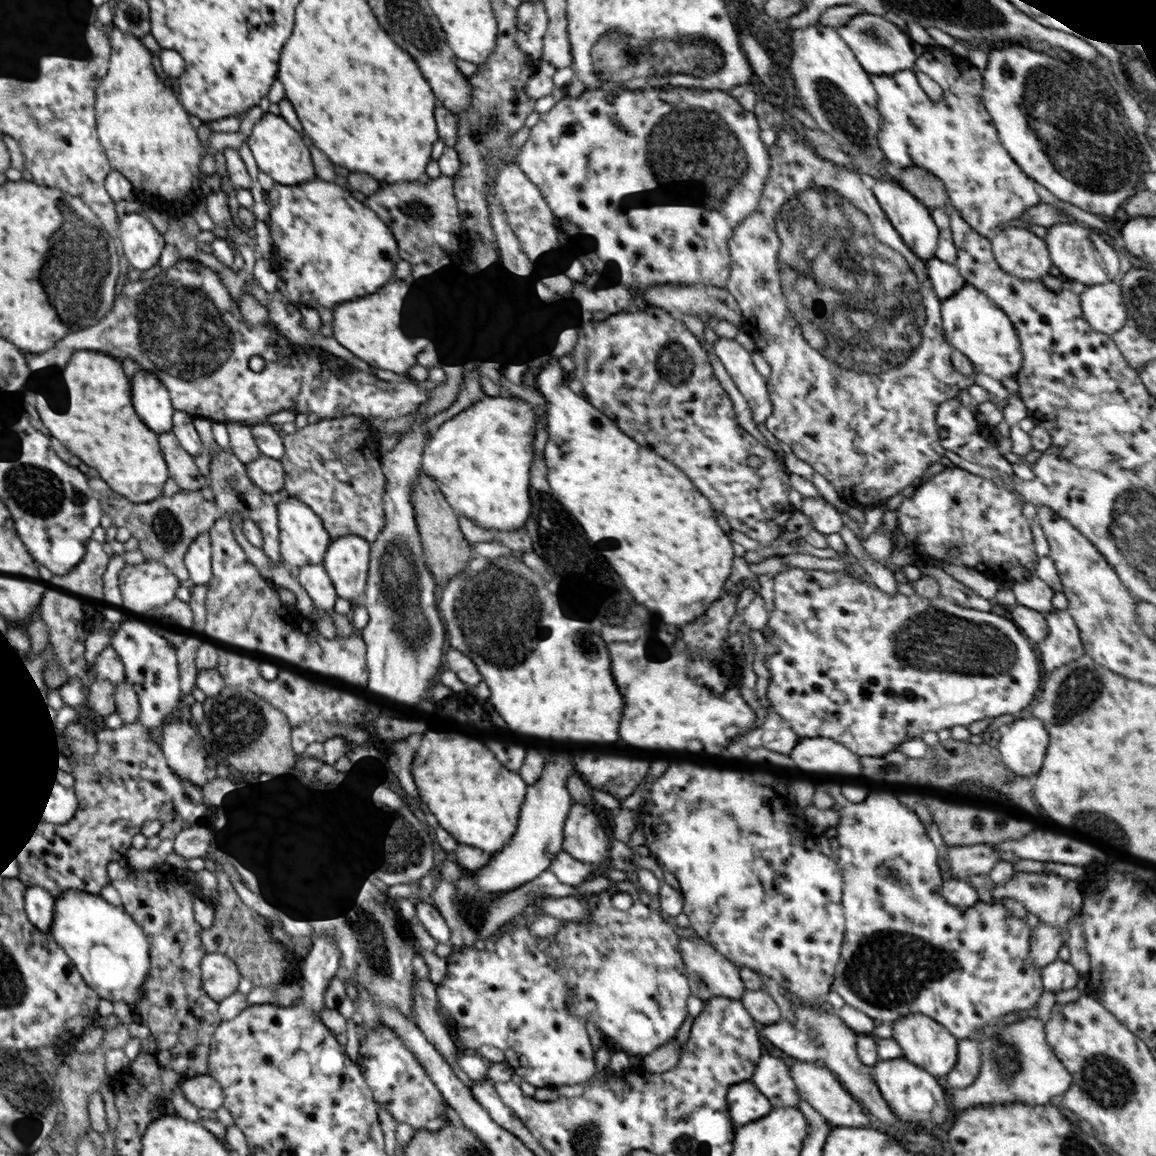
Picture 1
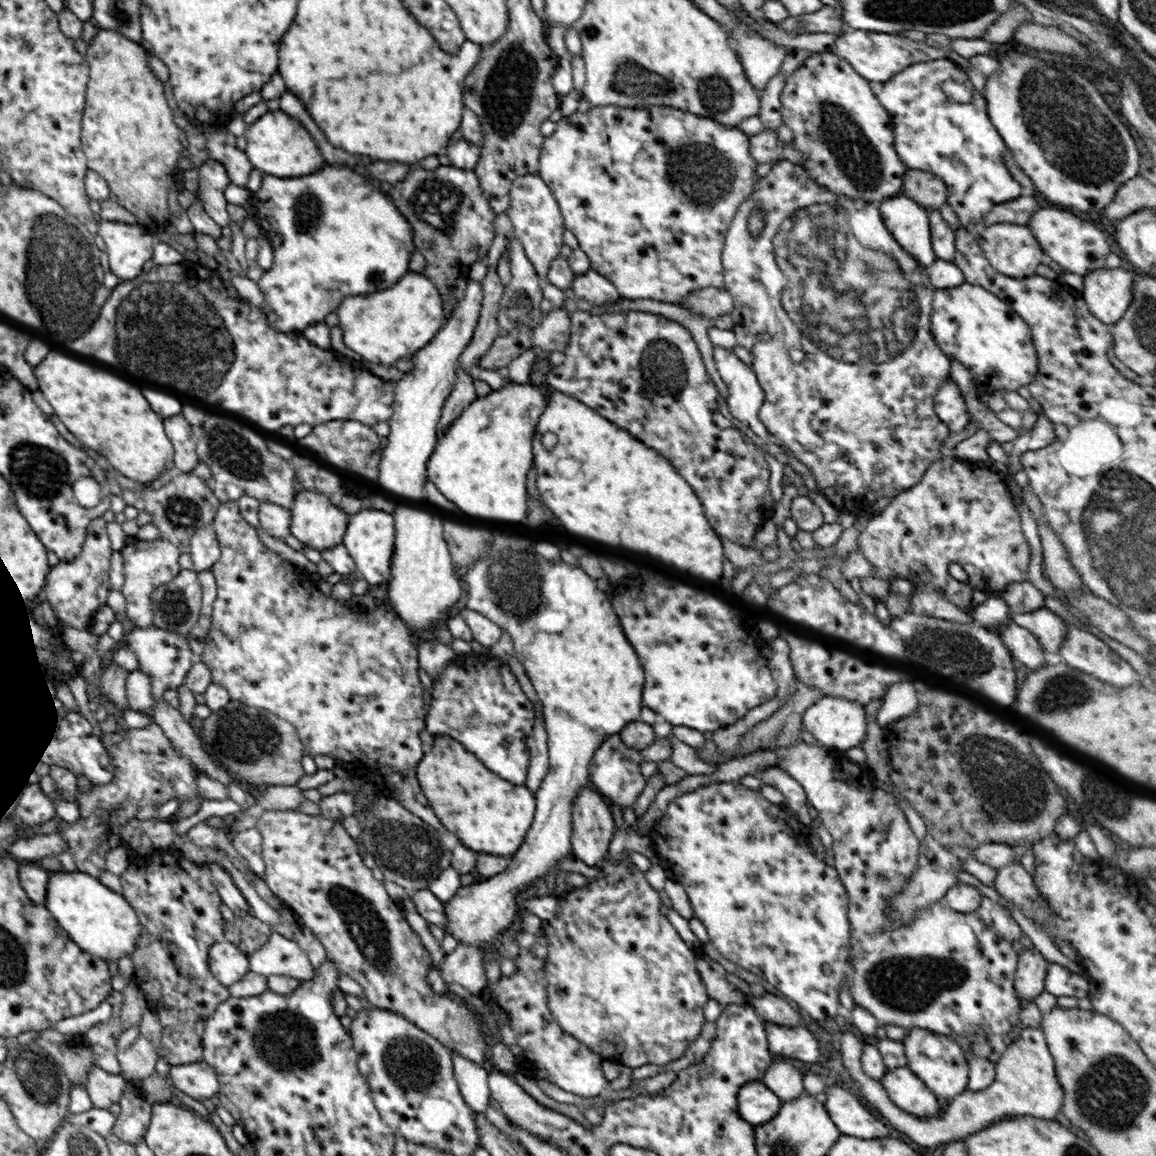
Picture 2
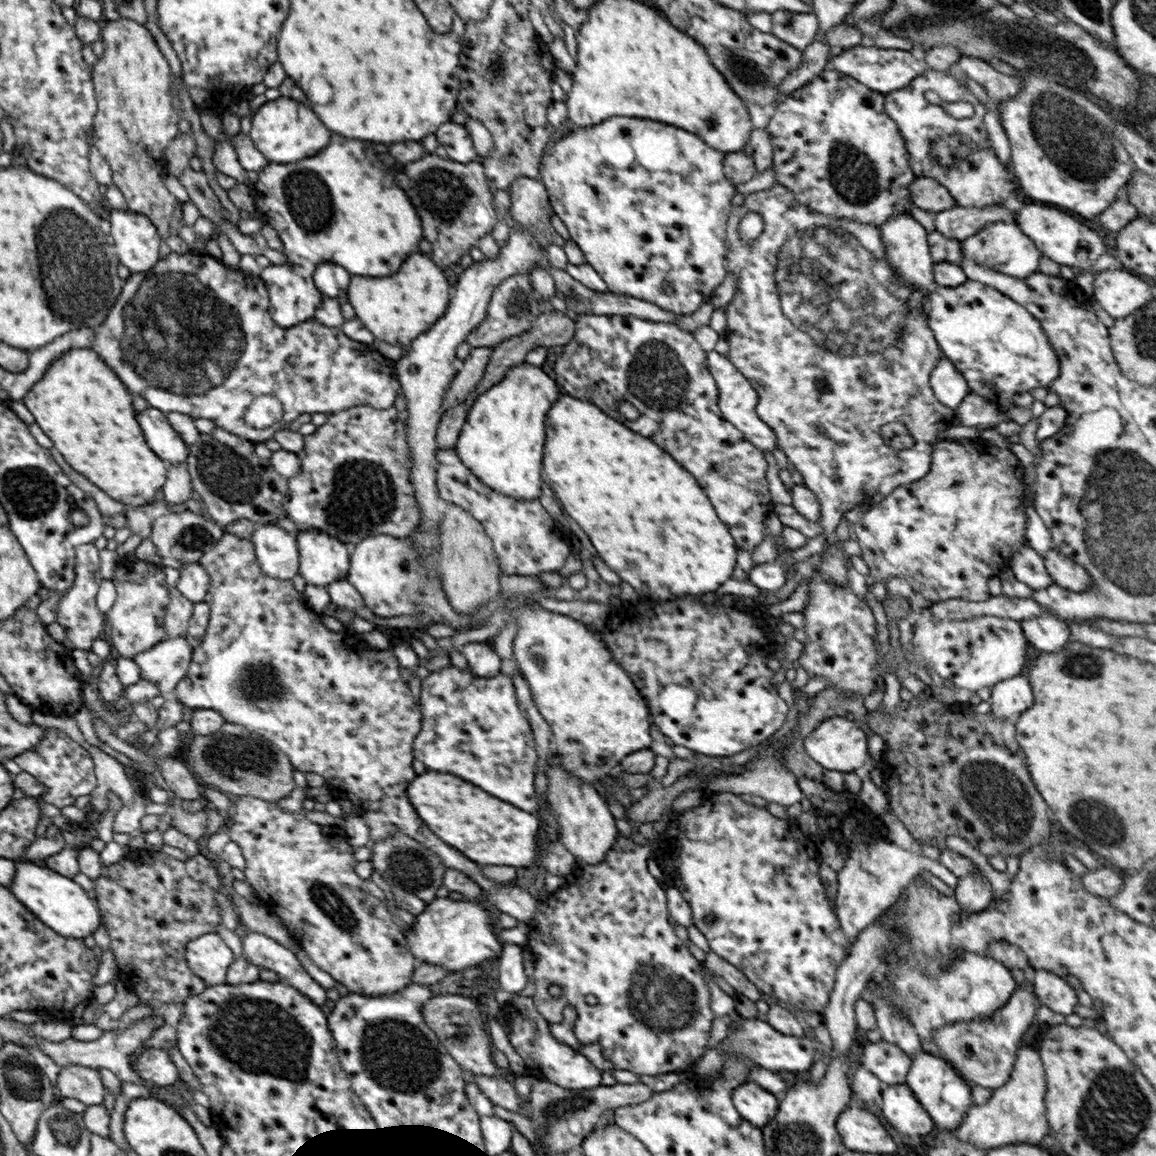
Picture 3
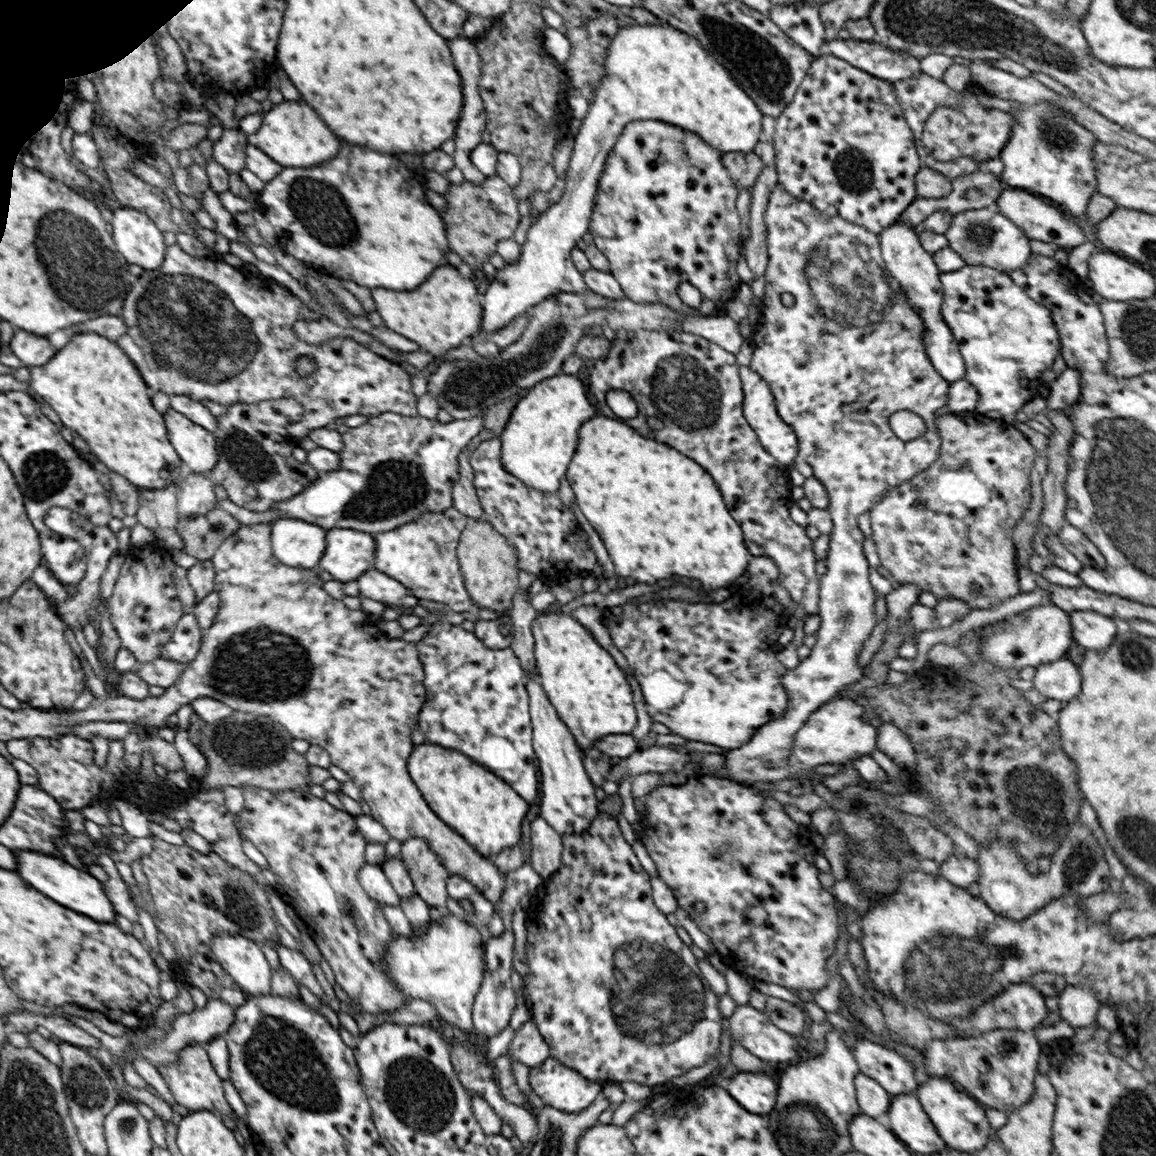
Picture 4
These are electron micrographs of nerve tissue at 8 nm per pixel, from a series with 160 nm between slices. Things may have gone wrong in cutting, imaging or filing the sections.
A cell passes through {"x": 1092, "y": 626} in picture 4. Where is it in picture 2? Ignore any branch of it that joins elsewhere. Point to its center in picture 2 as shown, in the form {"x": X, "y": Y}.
{"x": 1022, "y": 645}

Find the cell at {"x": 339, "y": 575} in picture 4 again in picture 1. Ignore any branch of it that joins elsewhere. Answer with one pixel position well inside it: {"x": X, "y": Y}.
{"x": 302, "y": 539}

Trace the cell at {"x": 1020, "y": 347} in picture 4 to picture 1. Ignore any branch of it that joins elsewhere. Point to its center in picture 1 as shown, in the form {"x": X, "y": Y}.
{"x": 971, "y": 323}

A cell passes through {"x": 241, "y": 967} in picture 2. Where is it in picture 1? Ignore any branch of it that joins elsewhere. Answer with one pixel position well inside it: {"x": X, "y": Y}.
{"x": 221, "y": 979}

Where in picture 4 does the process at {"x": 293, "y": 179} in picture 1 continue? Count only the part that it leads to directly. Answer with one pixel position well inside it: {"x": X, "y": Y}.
{"x": 294, "y": 136}

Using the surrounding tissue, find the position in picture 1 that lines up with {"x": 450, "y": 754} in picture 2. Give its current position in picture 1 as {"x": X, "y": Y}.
{"x": 441, "y": 743}

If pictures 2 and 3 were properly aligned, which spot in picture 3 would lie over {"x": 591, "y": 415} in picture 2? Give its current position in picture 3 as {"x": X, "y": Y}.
{"x": 592, "y": 407}

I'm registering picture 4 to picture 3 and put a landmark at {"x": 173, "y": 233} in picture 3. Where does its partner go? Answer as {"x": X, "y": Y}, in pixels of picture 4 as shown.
{"x": 174, "y": 231}

